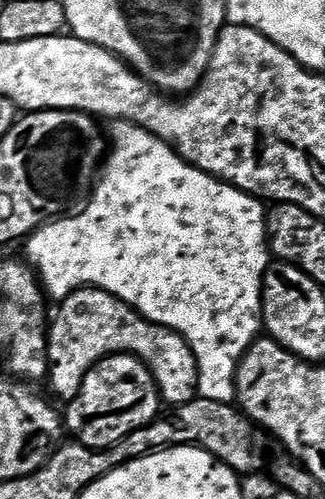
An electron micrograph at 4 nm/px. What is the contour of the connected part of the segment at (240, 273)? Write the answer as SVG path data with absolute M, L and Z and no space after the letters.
M129 120L116 121L112 128L111 147L108 149L103 160L103 167L96 177L96 179L98 178L97 185L93 188L93 197L90 198L89 205L82 212L75 213L76 211L74 211L64 218L54 218L29 233L23 244L26 256L24 259L37 273L37 279L41 281L44 295L48 299L50 296L54 302L67 299L72 292L78 292L81 288L101 288L104 292L110 292L113 296L119 297L124 304L131 306L143 318L164 328L170 328L172 332L177 332L189 343L195 354L195 362L199 370L198 397L211 402L233 404L237 399L239 362L245 358L245 353L263 332L261 291L265 288L265 272L271 263L269 237L265 235L266 205L258 197L251 196L248 192L239 190L235 185L217 179L210 172L204 172L193 164L188 164L172 146L162 142L159 137L148 132L146 128L140 128L138 124L132 124Z

